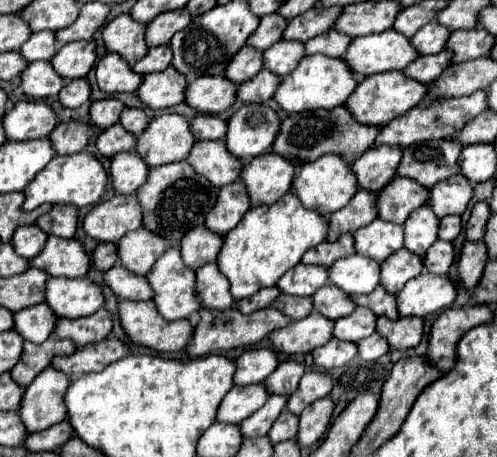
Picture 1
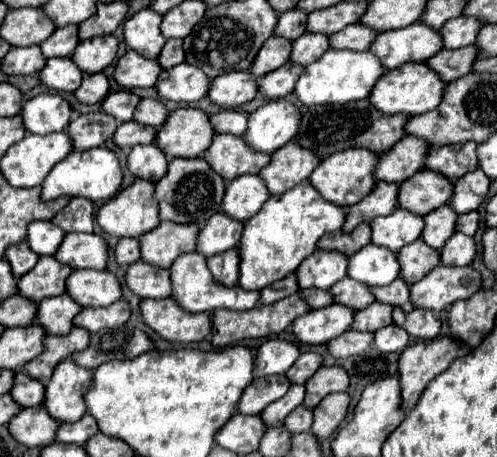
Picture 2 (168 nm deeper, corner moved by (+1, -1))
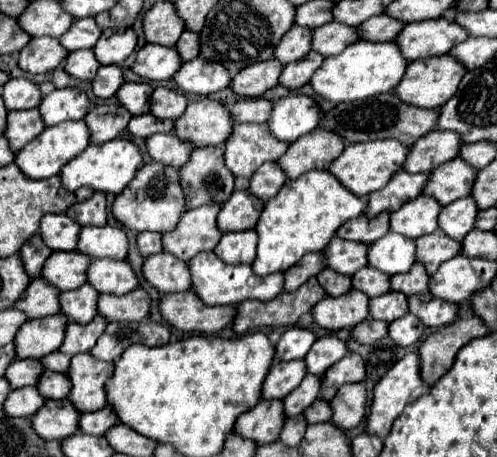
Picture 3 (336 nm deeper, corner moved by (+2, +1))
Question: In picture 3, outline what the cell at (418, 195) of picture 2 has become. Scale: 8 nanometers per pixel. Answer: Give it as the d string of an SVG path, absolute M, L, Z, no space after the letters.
M455 158L431 172L423 194L433 196L437 202L441 202L441 206L447 206L459 198L469 196L475 178L477 170L463 158Z

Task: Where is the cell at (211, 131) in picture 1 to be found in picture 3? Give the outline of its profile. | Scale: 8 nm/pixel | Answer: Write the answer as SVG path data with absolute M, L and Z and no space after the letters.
M241 98L233 104L231 116L235 122L267 122L273 102L267 98Z

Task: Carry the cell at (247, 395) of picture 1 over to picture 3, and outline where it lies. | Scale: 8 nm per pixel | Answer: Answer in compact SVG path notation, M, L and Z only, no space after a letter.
M303 360L273 364L269 376L263 382L263 398L285 398L301 384L305 374L307 372Z

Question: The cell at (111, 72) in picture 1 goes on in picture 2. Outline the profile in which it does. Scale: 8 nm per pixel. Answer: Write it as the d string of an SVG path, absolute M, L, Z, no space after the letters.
M128 50L124 56L118 58L112 78L124 88L150 88L156 84L160 74L160 66L156 60L148 60L134 50Z

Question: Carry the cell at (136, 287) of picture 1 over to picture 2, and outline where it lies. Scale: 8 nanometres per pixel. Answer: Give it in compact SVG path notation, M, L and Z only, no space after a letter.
M142 260L134 262L124 274L126 286L140 298L168 298L170 276L168 270L156 268Z

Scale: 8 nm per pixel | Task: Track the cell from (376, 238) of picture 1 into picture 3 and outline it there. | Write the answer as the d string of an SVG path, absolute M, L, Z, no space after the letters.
M421 194L413 202L407 202L399 210L391 214L391 232L405 234L409 238L419 238L423 234L431 234L437 230L437 216L441 212L441 204Z

